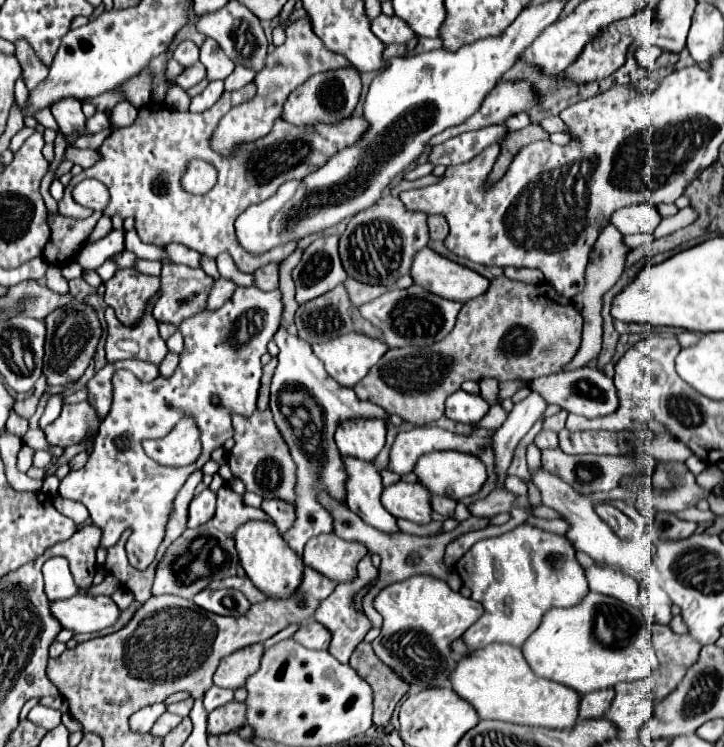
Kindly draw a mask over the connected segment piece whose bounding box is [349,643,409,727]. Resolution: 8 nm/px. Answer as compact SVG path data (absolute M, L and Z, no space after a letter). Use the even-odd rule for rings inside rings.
M359 643L353 651L349 665L371 685L373 689L373 723L389 725L389 717L397 705L397 701L407 693L409 685L401 681L387 665L383 665L369 643Z

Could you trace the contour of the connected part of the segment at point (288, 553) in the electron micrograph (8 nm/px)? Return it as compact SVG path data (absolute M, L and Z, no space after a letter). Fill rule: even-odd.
M249 521L239 527L235 533L235 545L239 551L241 567L245 569L247 577L253 581L253 585L265 593L269 599L287 599L297 591L303 579L305 563L303 559L281 539L281 533L275 525L265 521Z

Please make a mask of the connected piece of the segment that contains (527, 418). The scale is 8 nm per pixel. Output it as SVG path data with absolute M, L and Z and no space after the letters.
M531 391L529 397L525 397L521 403L513 407L507 421L495 431L493 435L493 451L495 451L495 463L499 471L499 485L503 483L507 475L507 467L513 457L513 449L521 441L521 437L533 427L535 421L539 421L547 409L547 401L541 393Z

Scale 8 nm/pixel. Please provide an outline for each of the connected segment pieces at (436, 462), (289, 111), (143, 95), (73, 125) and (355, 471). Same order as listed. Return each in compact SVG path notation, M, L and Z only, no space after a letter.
M435 451L435 453L421 455L413 473L419 477L419 483L431 491L431 495L451 497L455 501L477 495L487 481L487 469L483 461L475 455L459 453L459 451Z
M339 67L333 71L323 71L313 75L313 79L307 79L293 95L289 95L283 119L293 125L311 125L311 123L335 123L345 117L349 117L359 101L361 93L361 79L359 71L355 67Z
M143 69L139 75L131 77L127 83L123 83L121 89L125 91L127 99L129 99L135 107L145 107L145 105L149 105L151 71L149 71L149 69Z
M59 99L53 107L51 113L63 133L73 133L73 131L83 131L85 127L85 115L81 111L81 101L79 99Z
M343 459L347 467L347 505L357 511L365 523L377 527L379 531L399 531L397 519L381 505L381 475L373 463L361 463L359 459Z

